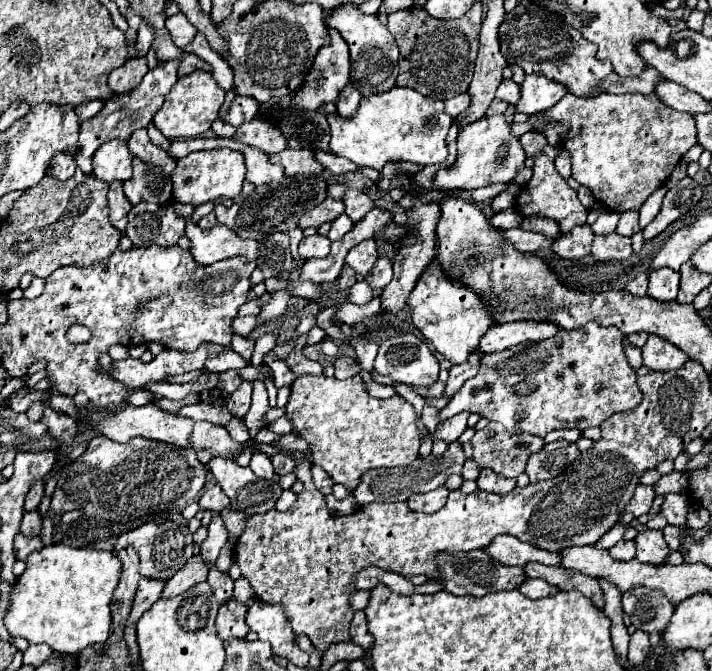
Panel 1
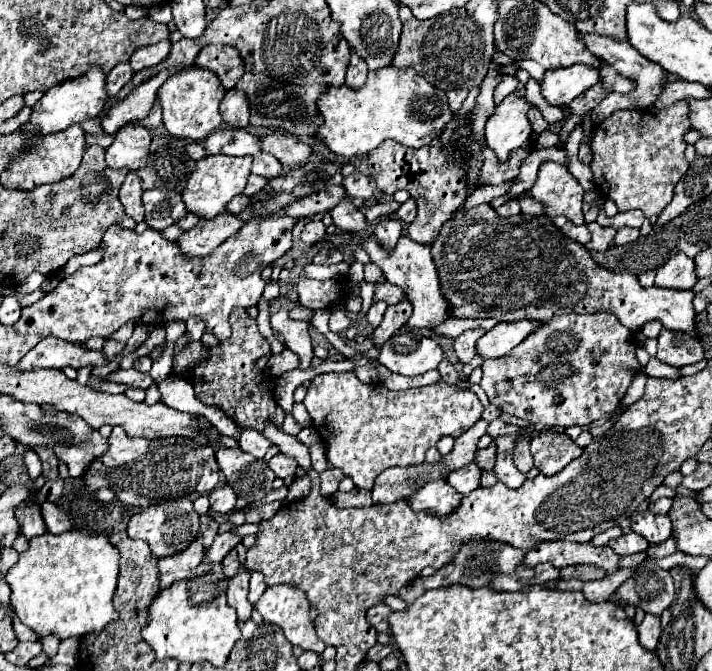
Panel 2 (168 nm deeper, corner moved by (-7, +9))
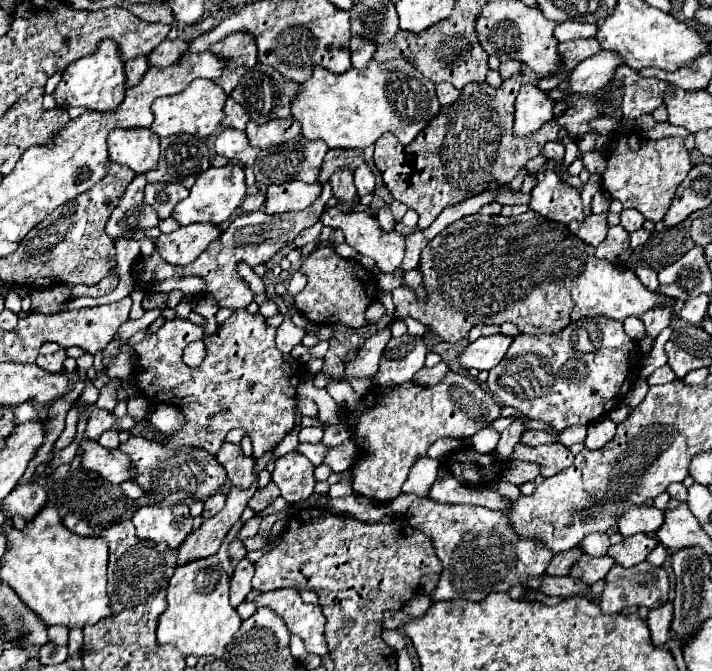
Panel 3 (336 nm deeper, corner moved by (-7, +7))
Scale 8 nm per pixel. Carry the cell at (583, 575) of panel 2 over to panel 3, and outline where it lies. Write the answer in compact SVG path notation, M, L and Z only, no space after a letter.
M583 555L583 559L579 559L579 563L575 563L575 567L571 567L569 575L581 579L583 583L595 583L607 575L607 571L611 569L613 563L615 561L609 555L603 555L603 557Z

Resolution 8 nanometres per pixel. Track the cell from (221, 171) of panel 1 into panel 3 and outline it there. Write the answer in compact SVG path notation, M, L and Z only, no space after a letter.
M223 165L223 167L209 167L205 173L199 175L195 185L191 187L191 193L187 199L183 199L171 213L179 221L179 225L191 225L191 223L213 223L221 225L229 219L229 215L239 207L239 203L245 199L245 171L241 165Z

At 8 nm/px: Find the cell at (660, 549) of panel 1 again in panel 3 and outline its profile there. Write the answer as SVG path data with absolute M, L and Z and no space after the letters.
M643 505L643 507L631 507L631 511L625 511L623 517L619 517L619 533L623 537L635 535L635 533L645 533L655 537L659 527L663 525L665 515L663 511Z

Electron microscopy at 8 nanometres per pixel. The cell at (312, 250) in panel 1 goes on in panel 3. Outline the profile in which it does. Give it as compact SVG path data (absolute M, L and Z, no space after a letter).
M317 221L317 223L311 225L309 229L303 229L303 231L295 237L293 245L295 245L295 247L303 247L303 245L307 245L307 243L313 243L313 241L321 235L321 229L323 229L323 223Z

